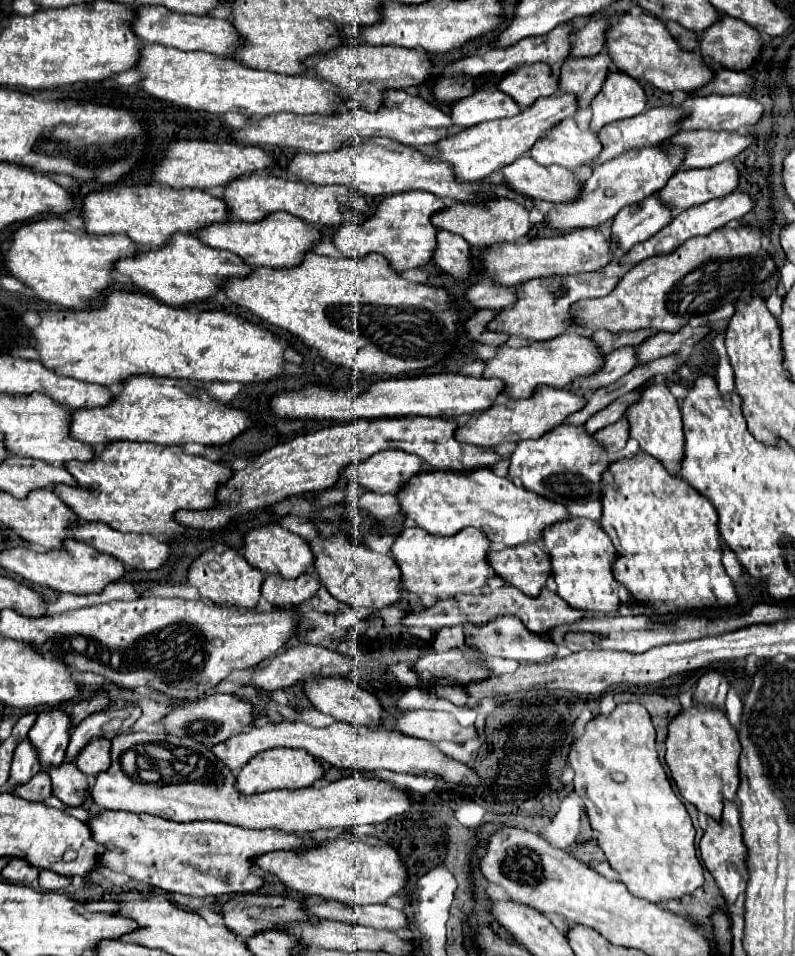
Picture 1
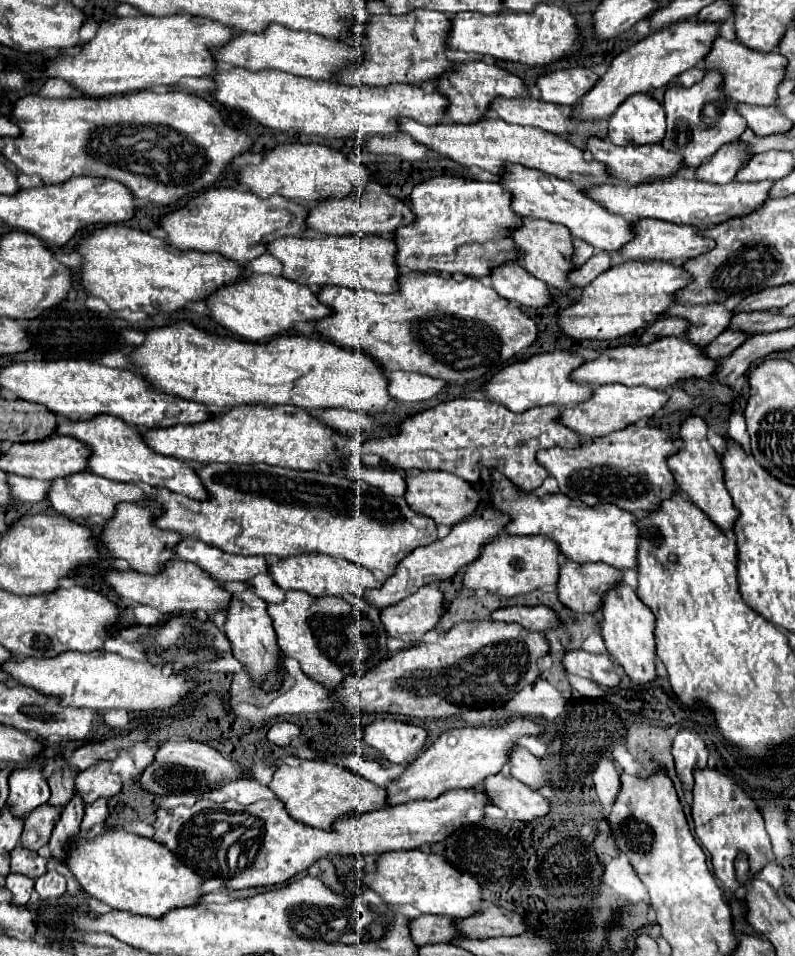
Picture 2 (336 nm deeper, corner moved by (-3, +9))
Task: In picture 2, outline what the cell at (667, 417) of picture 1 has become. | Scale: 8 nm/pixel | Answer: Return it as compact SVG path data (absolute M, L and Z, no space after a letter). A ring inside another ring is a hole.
M689 416L681 426L681 440L685 442L685 446L667 460L675 476L675 482L679 482L679 488L687 494L687 498L697 508L701 508L707 514L707 518L711 518L711 522L719 526L719 530L723 532L733 530L735 518L739 518L739 512L733 508L731 496L725 488L721 458L707 440L707 424L699 416Z

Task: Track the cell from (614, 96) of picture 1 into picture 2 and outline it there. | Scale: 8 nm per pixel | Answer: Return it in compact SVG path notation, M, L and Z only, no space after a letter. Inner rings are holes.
M651 94L629 96L609 120L609 140L617 146L659 144L665 138L665 110Z

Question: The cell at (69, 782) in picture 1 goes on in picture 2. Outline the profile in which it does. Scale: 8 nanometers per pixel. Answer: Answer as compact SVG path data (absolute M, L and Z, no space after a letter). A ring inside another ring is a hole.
M99 798L95 804L85 806L85 816L83 816L83 822L81 822L81 830L89 832L95 824L105 824L107 816L109 816L107 798Z

